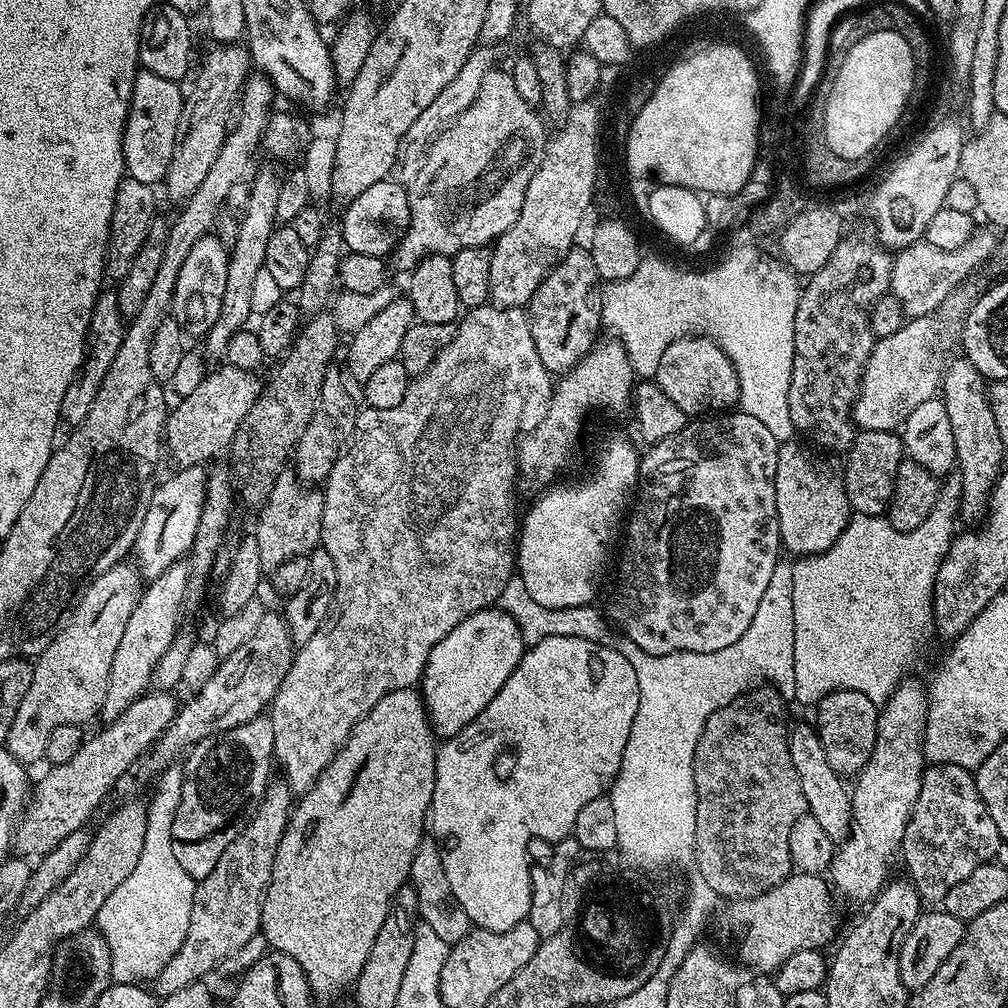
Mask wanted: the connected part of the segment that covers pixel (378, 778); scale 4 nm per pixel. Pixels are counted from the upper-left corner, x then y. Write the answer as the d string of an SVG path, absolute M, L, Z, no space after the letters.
M415 687L394 690L386 694L379 702L361 718L346 742L334 754L334 758L322 770L322 774L307 792L295 801L288 818L288 829L282 834L282 842L278 842L278 850L272 867L272 877L268 889L264 891L262 910L260 911L259 935L264 936L269 949L292 956L302 966L308 988L317 1001L332 1000L343 988L351 989L356 979L362 974L362 966L366 966L366 957L370 955L370 946L374 946L374 938L378 938L378 930L382 922L386 922L386 914L392 909L394 897L398 890L409 883L410 866L416 857L420 841L426 836L426 821L430 816L432 795L434 794L434 778L436 777L437 737L434 735L428 713L425 711L421 693Z

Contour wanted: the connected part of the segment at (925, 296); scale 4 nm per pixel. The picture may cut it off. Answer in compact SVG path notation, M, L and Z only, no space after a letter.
M980 226L958 250L938 250L938 246L917 242L901 248L892 264L891 295L896 296L908 318L931 316L948 300L948 295L975 270L979 264L993 257L998 236L991 227Z

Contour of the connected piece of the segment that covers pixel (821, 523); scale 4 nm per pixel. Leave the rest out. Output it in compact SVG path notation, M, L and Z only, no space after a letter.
M781 443L774 486L781 545L787 551L789 548L793 557L799 558L825 552L848 525L850 509L841 469L837 465L835 468L826 457L796 443Z

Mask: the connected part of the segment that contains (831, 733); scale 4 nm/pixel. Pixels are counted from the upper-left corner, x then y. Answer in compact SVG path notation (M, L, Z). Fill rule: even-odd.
M838 688L826 694L815 705L814 712L814 727L826 750L826 762L830 762L832 769L842 778L859 776L866 762L870 762L870 754L874 750L880 717L878 705L870 702L870 698L866 698L866 694L858 690Z

